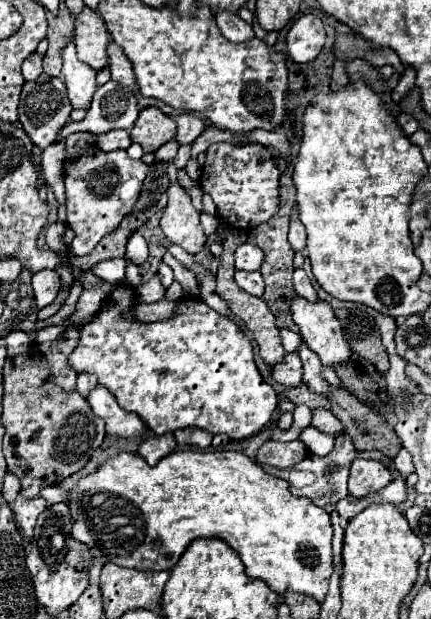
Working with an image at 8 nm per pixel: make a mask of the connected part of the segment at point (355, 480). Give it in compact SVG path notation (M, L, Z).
M355 458L349 470L349 494L351 496L367 496L371 492L381 490L391 482L391 472L385 464L365 458Z

